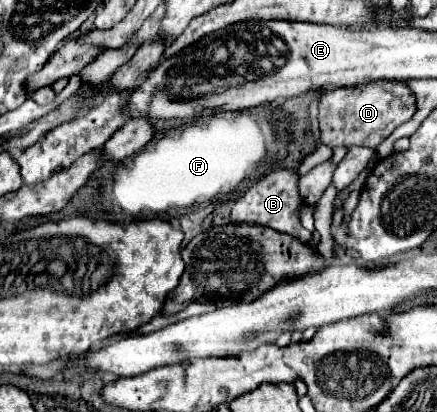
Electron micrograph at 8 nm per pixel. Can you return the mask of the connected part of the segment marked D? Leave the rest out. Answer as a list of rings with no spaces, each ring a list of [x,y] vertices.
[[[375,82],[367,86],[343,86],[327,90],[319,100],[321,144],[377,148],[397,126],[415,114],[415,96],[403,82]]]

